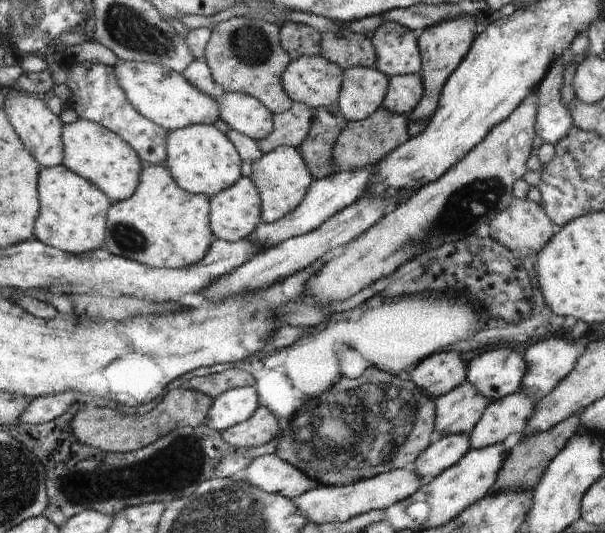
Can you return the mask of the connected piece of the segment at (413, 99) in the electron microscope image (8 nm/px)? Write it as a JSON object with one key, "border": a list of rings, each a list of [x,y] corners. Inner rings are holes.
{"border":[[[403,74],[389,77],[389,87],[382,107],[409,116],[424,96],[420,74]]]}

